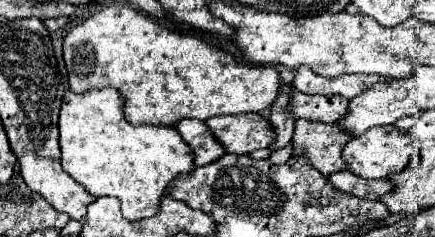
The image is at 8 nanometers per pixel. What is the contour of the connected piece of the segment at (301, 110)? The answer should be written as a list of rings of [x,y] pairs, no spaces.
[[[294,91],[290,113],[296,119],[338,123],[348,113],[348,99],[336,95],[304,95],[300,91]]]

